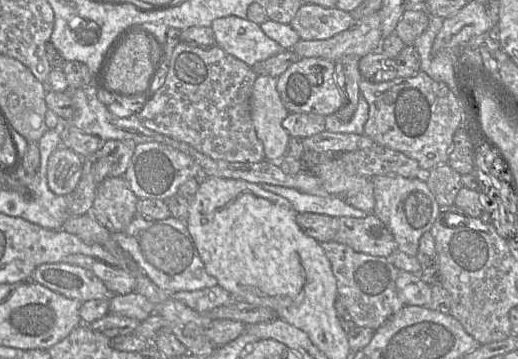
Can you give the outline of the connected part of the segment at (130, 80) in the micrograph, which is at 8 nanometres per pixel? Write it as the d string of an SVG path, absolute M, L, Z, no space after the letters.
M133 33L117 50L108 69L104 88L107 93L144 96L149 90L152 73L151 42L145 35Z

